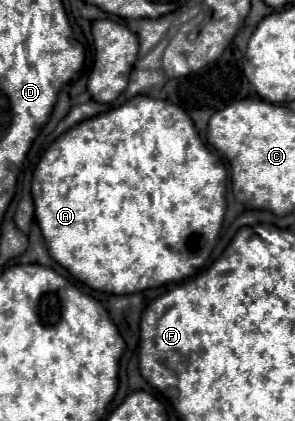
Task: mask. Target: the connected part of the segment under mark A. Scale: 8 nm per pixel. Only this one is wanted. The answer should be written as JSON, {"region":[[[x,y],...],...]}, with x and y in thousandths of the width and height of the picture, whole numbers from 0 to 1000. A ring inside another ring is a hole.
{"region":[[[461,226],[400,259],[231,306],[136,375],[108,420],[122,525],[169,606],[312,686],[434,701],[651,658],[712,610],[766,496],[766,397],[678,340],[631,264],[576,240]]]}

